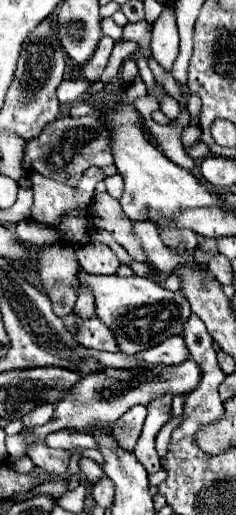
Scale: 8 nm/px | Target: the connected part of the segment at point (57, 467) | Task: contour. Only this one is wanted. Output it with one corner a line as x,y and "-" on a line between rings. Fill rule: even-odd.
34,442
28,448
28,456
32,458
32,462
46,470
50,476
64,476
66,474
66,462
70,458
68,450
54,450
48,448
44,442

